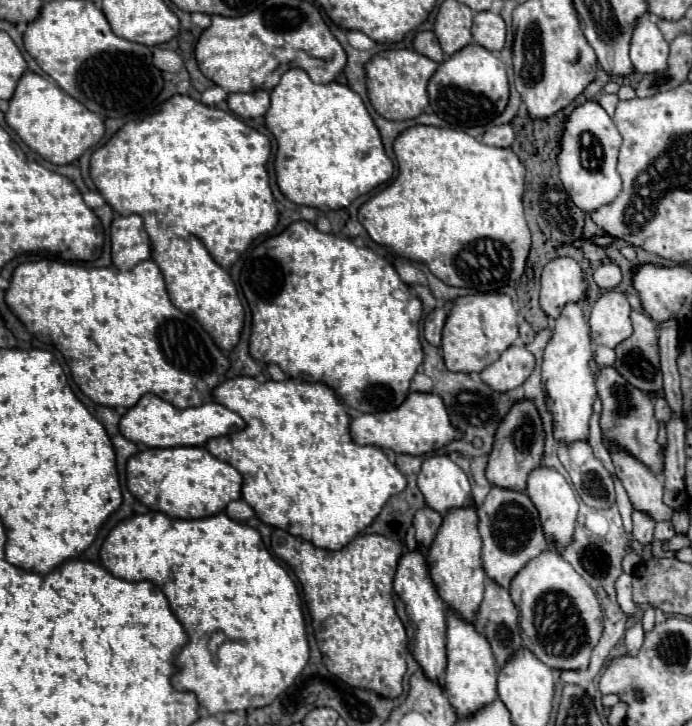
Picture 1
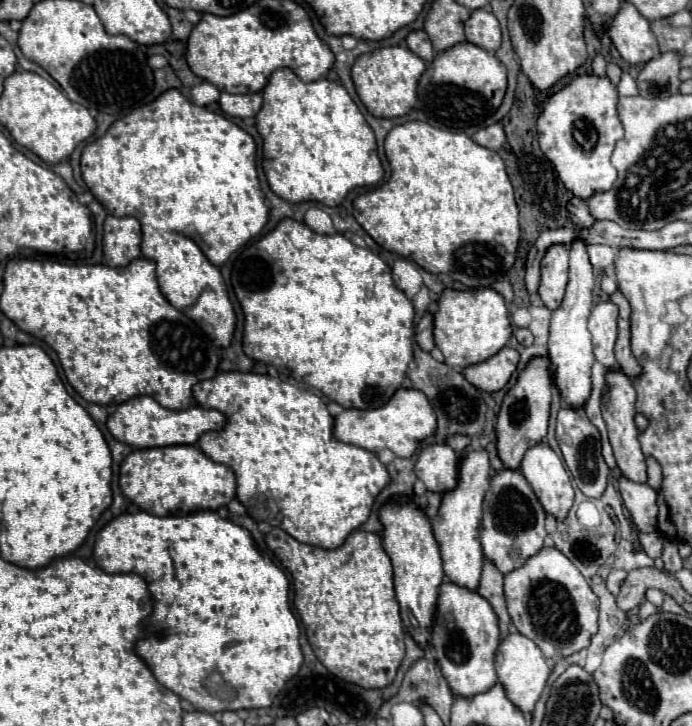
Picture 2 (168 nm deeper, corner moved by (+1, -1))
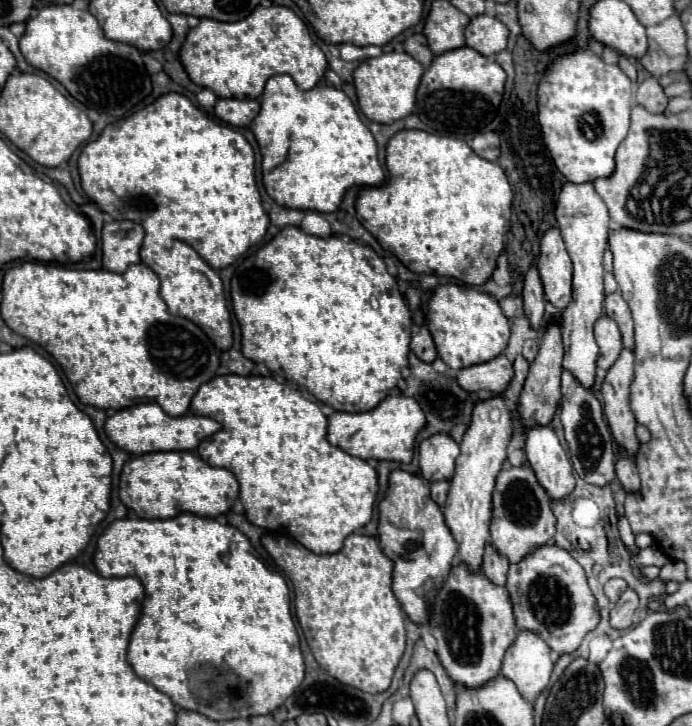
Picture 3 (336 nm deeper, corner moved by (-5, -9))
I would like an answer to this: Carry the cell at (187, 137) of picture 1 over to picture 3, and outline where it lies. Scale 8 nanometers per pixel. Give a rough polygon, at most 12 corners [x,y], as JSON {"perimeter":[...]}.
{"perimeter":[[177,92],[81,188],[143,226],[171,314],[229,350],[219,270],[267,232],[241,132]]}

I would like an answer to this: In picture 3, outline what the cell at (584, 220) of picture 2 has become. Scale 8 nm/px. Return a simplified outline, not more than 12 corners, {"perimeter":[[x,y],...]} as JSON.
{"perimeter":[[565,184],[555,210],[573,260],[563,310],[563,370],[595,382],[603,252],[611,218],[587,184]]}

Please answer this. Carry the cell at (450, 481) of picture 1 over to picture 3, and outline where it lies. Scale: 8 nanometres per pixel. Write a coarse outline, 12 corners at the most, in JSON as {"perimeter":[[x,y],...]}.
{"perimeter":[[449,434],[419,444],[421,476],[451,480],[459,446]]}

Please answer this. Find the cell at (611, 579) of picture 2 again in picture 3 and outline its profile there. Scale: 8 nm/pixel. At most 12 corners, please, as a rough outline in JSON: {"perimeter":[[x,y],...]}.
{"perimeter":[[613,578],[605,584],[605,594],[617,602],[625,592],[627,582]]}

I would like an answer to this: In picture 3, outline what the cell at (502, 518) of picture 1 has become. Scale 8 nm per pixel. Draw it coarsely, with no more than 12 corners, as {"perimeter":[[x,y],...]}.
{"perimeter":[[503,468],[491,546],[511,564],[555,534],[531,468]]}

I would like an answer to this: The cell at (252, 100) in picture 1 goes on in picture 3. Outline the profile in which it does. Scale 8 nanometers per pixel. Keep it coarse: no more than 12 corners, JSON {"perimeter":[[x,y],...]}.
{"perimeter":[[221,98],[215,114],[231,126],[249,126],[259,100]]}

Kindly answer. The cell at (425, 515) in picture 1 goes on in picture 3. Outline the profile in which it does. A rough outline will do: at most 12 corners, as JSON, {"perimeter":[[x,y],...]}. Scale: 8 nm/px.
{"perimeter":[[449,482],[431,484],[431,500],[443,506]]}

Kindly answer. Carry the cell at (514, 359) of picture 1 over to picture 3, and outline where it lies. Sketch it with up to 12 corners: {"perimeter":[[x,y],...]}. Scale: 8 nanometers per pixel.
{"perimeter":[[501,354],[485,364],[459,370],[467,392],[503,394],[515,376]]}

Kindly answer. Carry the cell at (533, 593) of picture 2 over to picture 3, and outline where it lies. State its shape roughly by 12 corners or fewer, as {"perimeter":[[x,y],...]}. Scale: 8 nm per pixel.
{"perimeter":[[545,544],[511,564],[517,628],[559,656],[599,624],[583,568]]}

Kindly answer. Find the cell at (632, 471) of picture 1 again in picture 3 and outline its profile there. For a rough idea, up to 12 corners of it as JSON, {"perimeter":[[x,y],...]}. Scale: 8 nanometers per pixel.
{"perimeter":[[623,350],[601,392],[617,444],[637,456],[635,416],[629,408],[633,352]]}

